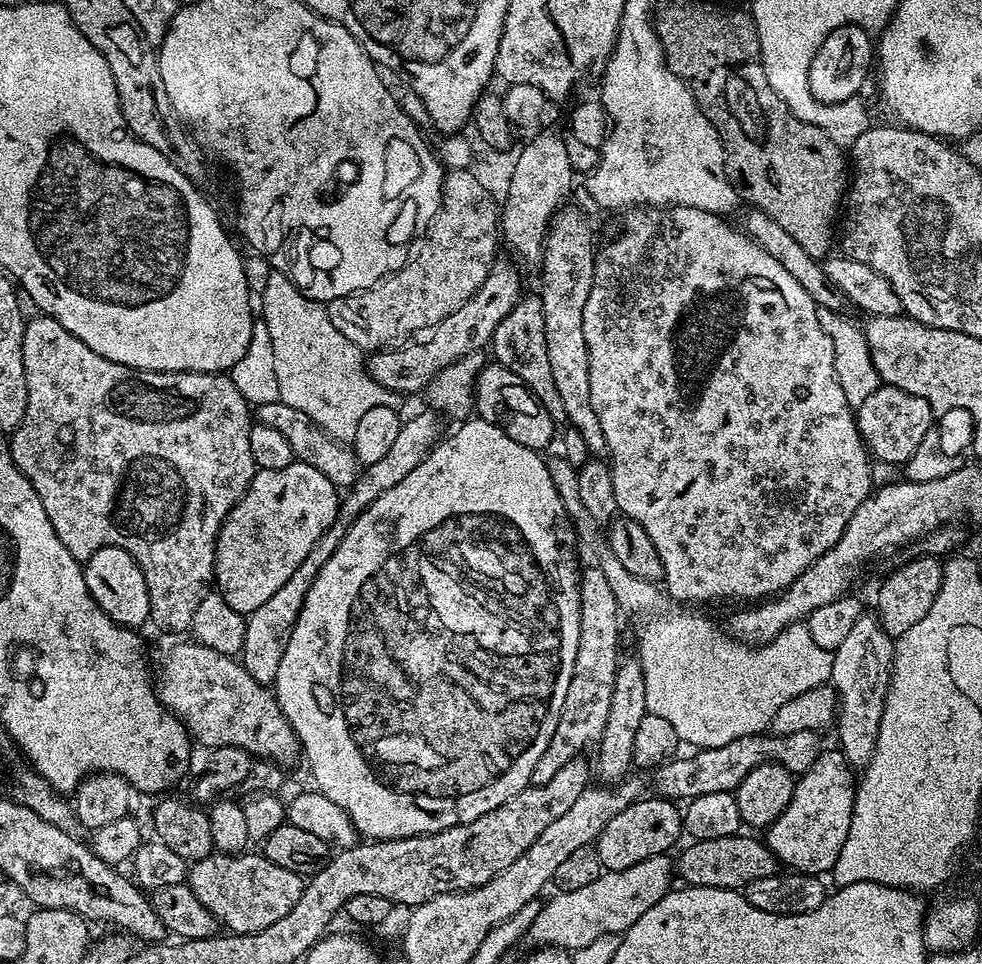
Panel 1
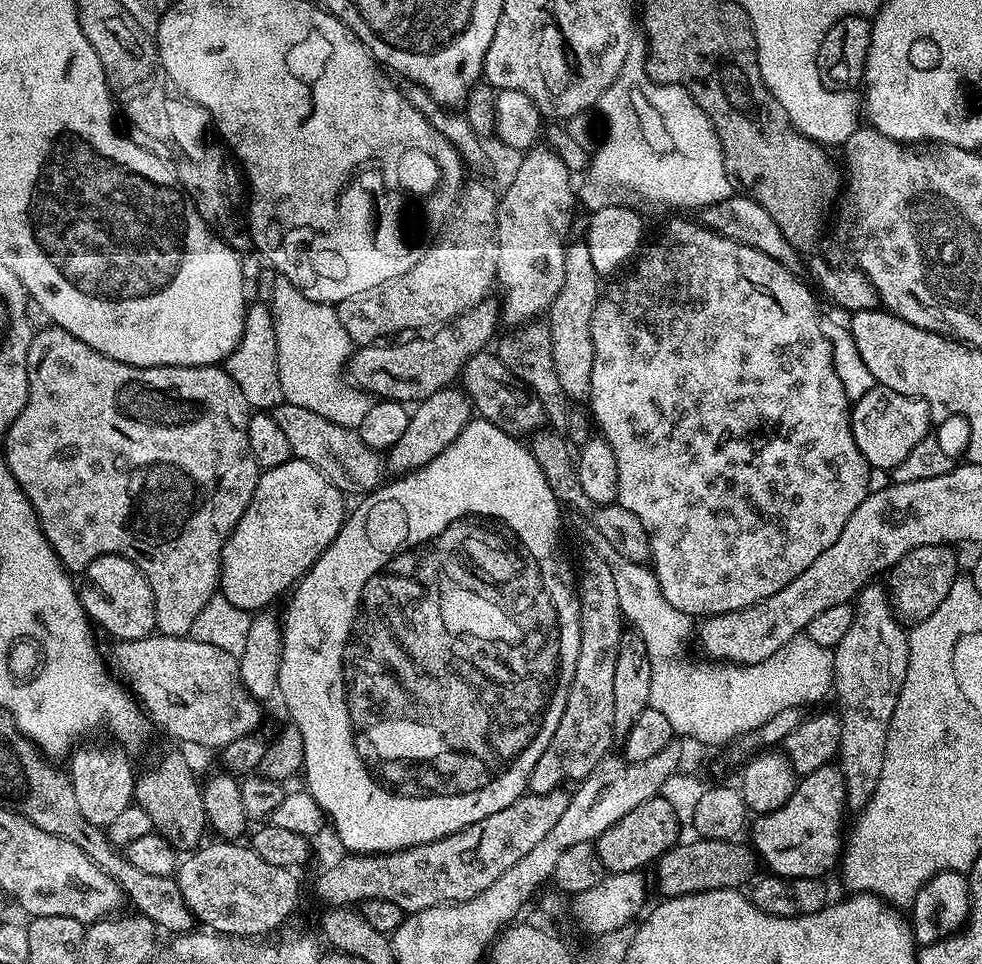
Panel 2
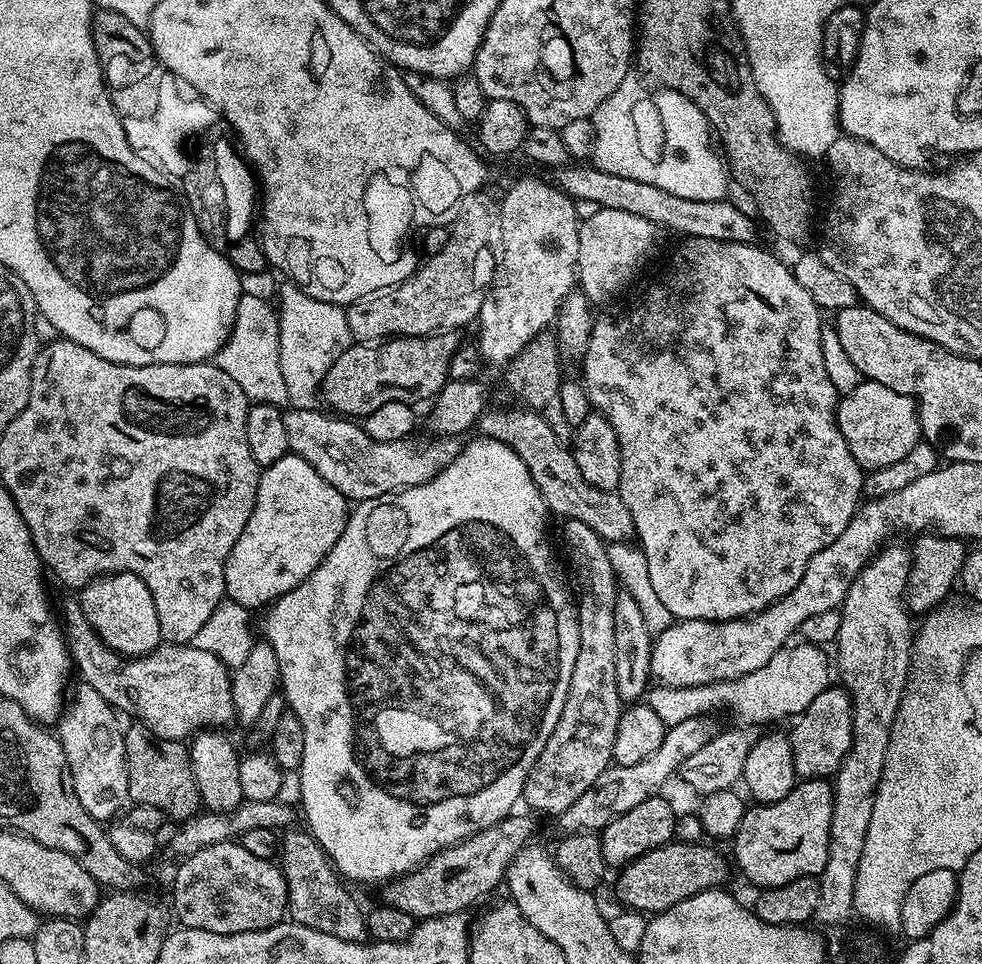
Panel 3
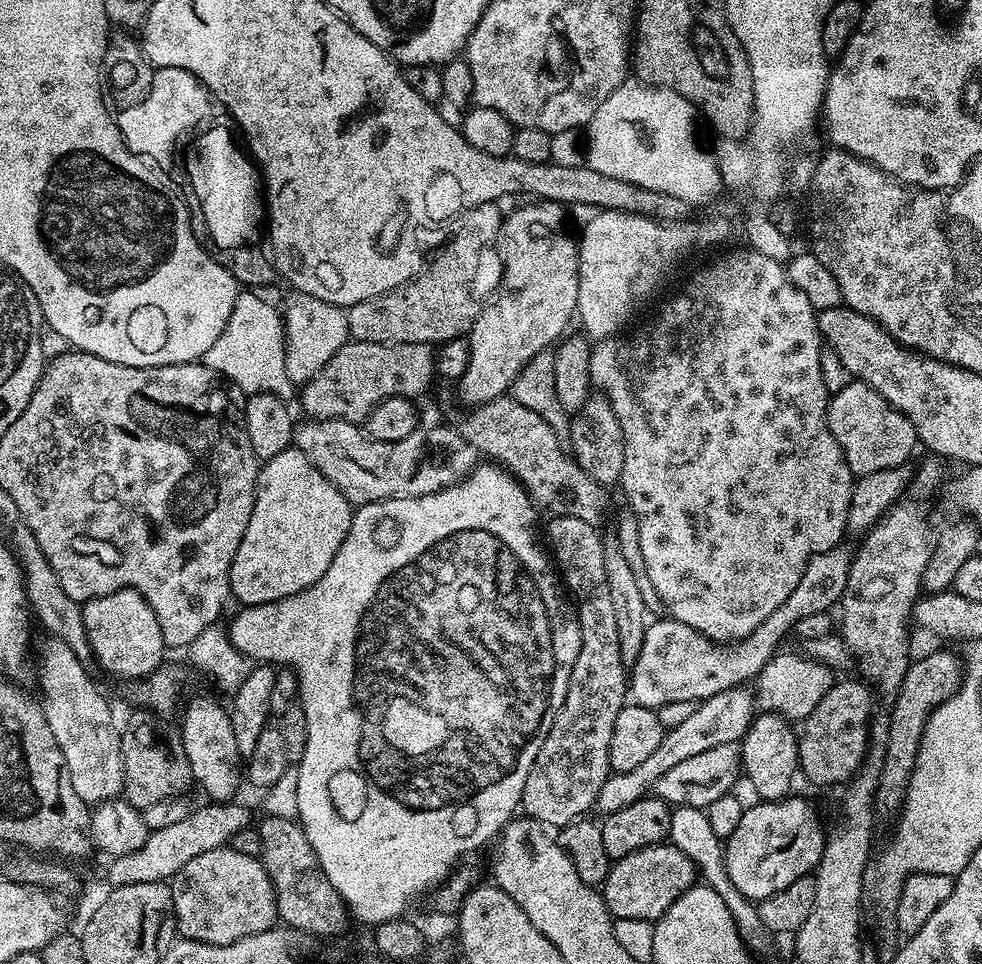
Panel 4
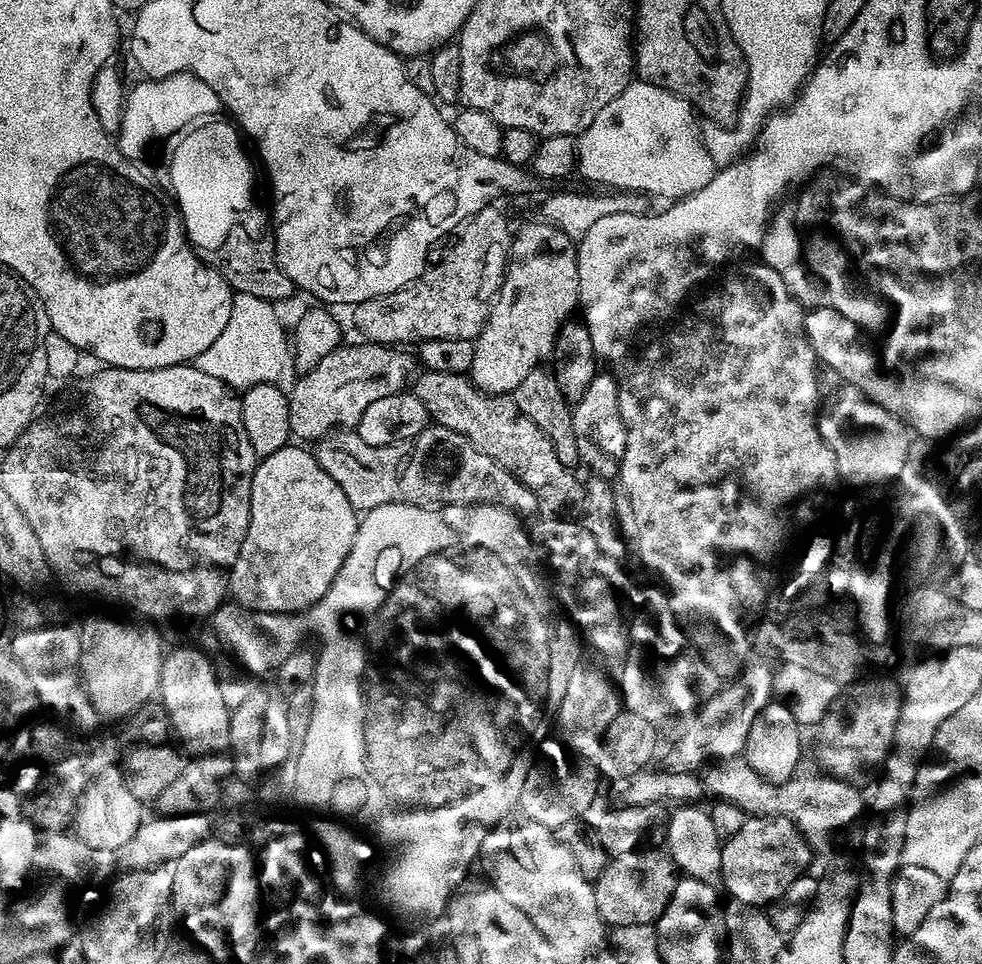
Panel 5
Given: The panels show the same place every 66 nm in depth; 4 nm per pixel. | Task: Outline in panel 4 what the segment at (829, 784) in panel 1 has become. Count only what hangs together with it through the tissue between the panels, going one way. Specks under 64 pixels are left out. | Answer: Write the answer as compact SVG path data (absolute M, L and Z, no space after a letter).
M789 795L783 800L749 803L734 834L730 834L724 844L724 865L730 874L730 882L738 886L738 890L747 900L753 902L765 900L770 898L770 894L778 894L778 890L786 890L790 882L798 882L798 878L815 873L818 862L822 858L826 828L820 825L820 816L816 813L815 806L796 795Z

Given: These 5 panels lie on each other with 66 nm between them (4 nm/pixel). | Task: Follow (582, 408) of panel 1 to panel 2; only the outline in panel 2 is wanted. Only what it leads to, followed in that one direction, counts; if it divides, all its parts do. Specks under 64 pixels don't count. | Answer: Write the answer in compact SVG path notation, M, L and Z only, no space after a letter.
M569 243L564 250L564 273L562 284L554 298L552 305L546 313L546 323L550 330L550 342L552 343L552 357L554 358L554 370L558 373L558 382L562 390L568 395L569 401L584 402L590 394L590 374L594 368L594 342L592 341L592 311L598 299L598 277L594 266L590 262L587 243Z

